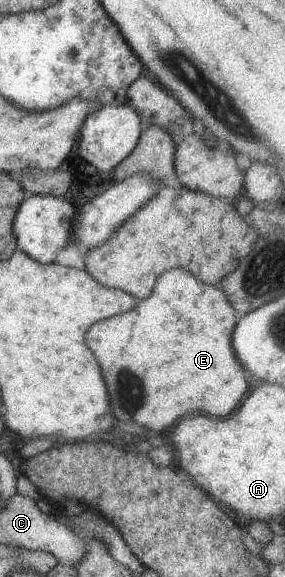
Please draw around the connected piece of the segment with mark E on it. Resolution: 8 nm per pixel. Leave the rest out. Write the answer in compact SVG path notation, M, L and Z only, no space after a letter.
M168 269L158 277L148 299L116 315L114 319L112 317L96 321L92 329L88 327L84 343L100 365L108 391L108 405L118 421L132 421L147 430L160 433L178 417L192 413L195 415L198 411L204 415L223 418L240 403L248 386L247 375L230 351L230 335L238 313L221 289L202 285L182 269Z

